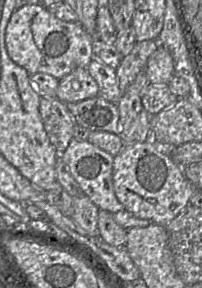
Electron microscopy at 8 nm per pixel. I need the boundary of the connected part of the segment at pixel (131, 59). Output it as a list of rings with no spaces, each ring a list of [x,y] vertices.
[[[157,40],[136,41],[132,50],[124,56],[116,69],[120,89],[123,92],[145,69],[150,55],[157,48]]]

